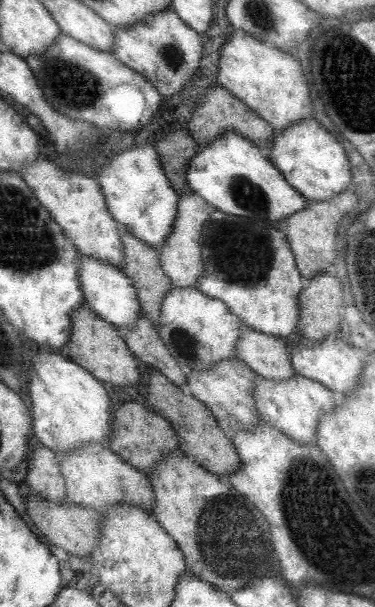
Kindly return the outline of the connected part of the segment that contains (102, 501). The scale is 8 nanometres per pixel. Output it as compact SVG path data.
M87 443L82 449L62 455L62 471L68 487L70 502L90 507L99 512L111 509L119 503L129 503L154 515L155 491L150 477L133 464L128 463L121 455L114 453L110 447L100 443Z

